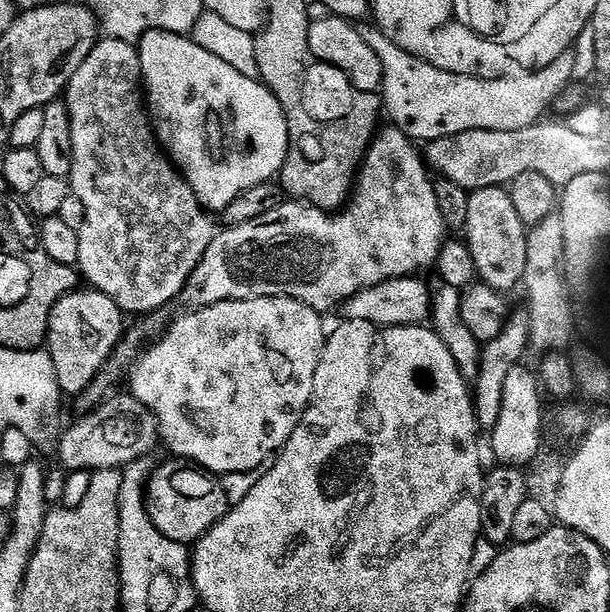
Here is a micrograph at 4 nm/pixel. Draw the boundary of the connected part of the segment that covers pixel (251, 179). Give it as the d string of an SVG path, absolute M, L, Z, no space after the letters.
M146 33L137 42L137 48L139 51L141 88L145 94L145 105L149 110L156 138L163 152L169 155L175 168L187 180L189 187L193 187L199 204L204 209L208 211L222 211L229 207L239 196L247 193L250 189L257 188L263 182L270 182L276 176L277 170L287 160L286 117L283 114L281 103L271 94L266 85L257 79L246 78L245 75L241 75L241 72L235 71L228 63L217 59L217 55L209 55L209 51L205 51L205 47L201 47L194 39L187 35L180 35L178 33Z

